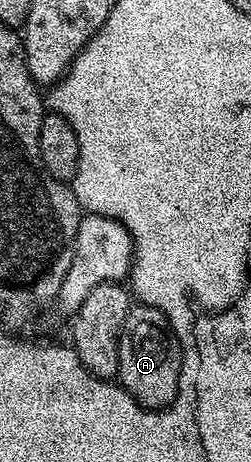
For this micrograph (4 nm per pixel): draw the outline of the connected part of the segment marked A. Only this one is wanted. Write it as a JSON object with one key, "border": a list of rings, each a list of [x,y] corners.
{"border":[[[134,305],[121,329],[119,369],[116,372],[120,386],[146,410],[163,410],[177,398],[182,357],[181,342],[173,335],[172,324],[167,320],[167,316],[163,316],[163,312],[159,312],[158,306]]]}

